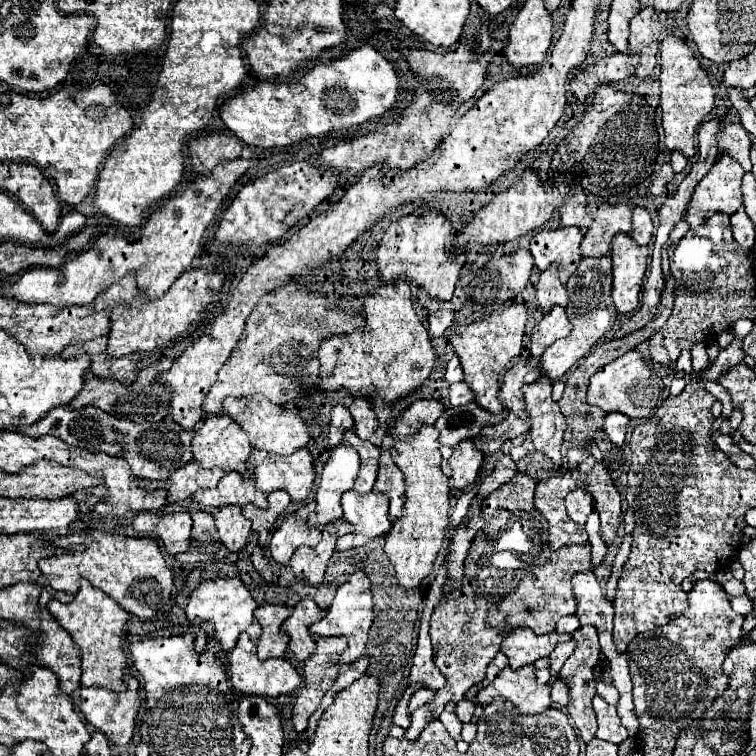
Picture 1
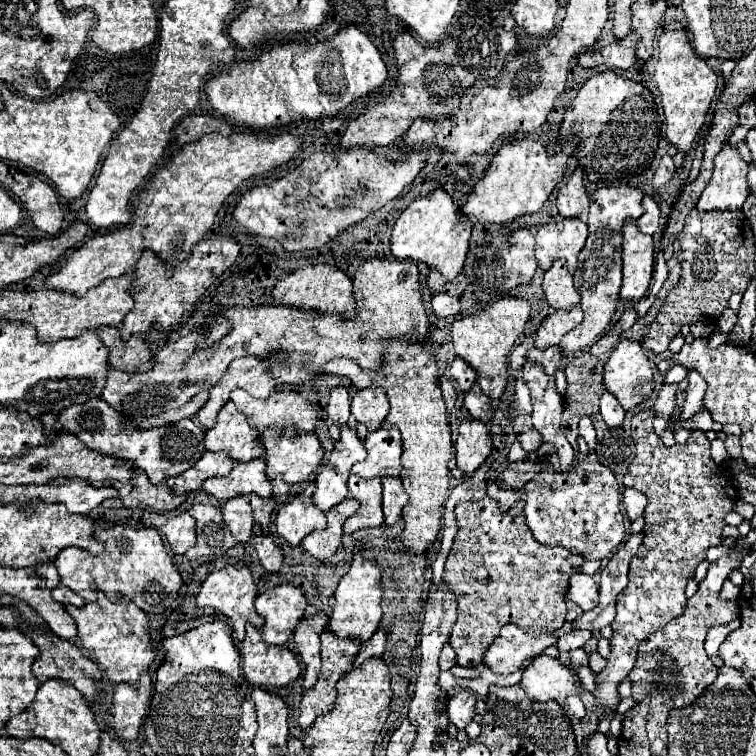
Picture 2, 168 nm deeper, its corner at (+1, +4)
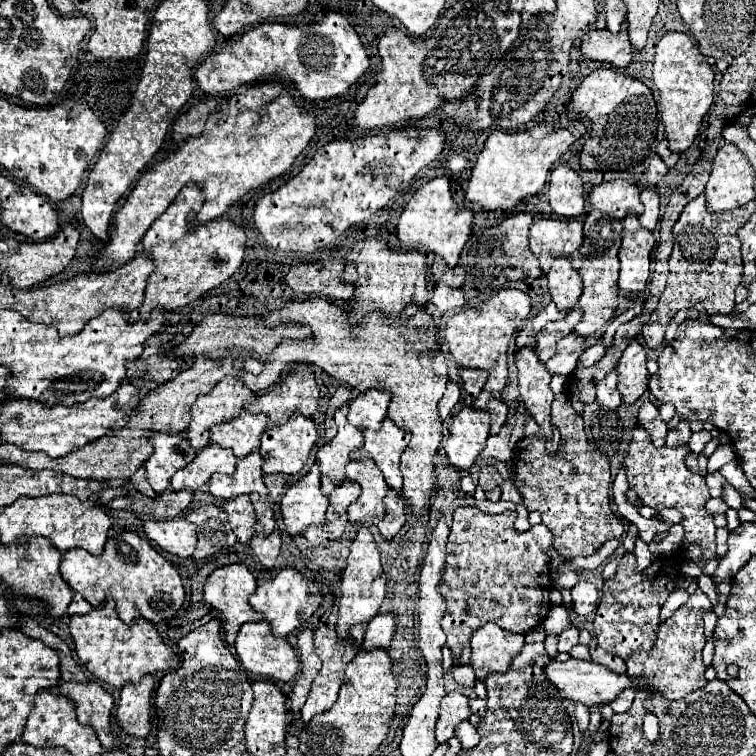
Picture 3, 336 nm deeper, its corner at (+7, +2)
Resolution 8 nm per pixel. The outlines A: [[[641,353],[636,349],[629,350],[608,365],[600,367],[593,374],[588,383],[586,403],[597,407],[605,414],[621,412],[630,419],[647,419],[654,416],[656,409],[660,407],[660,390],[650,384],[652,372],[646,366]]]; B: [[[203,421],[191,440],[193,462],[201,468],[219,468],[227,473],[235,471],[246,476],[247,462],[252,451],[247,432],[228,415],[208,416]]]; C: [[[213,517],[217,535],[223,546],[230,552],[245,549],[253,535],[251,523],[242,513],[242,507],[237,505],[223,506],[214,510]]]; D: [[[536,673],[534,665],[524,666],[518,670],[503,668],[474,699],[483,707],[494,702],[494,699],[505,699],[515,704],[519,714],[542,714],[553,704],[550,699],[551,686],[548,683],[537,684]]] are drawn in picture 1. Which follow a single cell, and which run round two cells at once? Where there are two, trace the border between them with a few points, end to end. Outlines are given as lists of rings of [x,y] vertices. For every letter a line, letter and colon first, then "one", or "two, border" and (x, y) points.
A: one
B: one
C: one
D: one

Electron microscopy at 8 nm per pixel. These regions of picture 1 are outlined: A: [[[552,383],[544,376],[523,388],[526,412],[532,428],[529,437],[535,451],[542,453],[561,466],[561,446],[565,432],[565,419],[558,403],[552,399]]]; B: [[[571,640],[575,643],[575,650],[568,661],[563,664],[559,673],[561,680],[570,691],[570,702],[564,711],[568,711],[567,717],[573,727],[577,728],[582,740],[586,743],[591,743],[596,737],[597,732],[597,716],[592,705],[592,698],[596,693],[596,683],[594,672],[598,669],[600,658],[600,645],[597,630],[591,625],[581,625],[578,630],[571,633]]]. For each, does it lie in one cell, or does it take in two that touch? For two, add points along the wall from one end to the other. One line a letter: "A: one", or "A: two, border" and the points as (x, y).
A: one
B: one

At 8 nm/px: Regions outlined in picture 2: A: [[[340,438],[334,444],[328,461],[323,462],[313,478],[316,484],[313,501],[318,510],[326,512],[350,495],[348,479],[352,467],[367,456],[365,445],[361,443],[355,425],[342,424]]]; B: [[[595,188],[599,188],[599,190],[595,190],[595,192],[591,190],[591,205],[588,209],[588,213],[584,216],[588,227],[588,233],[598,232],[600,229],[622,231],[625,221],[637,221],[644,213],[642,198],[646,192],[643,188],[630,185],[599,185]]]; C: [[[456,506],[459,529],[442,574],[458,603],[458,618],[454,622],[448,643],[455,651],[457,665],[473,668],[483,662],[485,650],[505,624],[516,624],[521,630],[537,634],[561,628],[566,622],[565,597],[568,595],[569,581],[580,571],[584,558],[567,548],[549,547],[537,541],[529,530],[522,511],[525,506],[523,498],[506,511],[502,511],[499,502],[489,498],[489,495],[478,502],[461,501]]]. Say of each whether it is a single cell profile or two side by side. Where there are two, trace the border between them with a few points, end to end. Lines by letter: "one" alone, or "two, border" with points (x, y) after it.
A: one
B: one
C: one

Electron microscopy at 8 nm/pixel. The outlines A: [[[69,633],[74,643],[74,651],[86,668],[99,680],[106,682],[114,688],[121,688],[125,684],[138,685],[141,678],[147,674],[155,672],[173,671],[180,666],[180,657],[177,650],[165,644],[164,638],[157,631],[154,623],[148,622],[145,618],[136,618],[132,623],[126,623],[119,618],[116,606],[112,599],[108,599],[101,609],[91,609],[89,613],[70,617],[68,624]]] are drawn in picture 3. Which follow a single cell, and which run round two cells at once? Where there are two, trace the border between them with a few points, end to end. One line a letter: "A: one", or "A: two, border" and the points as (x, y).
A: one

